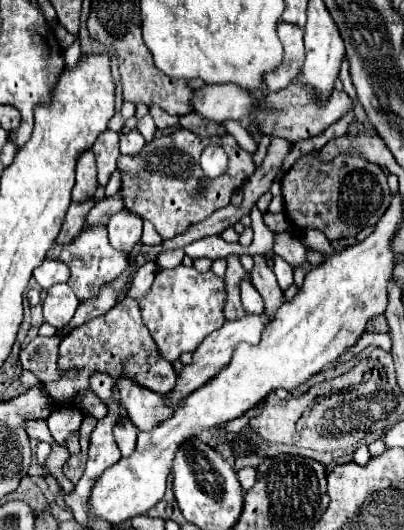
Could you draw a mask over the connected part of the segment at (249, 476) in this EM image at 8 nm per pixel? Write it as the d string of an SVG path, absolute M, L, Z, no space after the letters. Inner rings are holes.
M243 468L243 470L239 470L237 478L239 478L239 482L241 482L241 486L243 486L245 492L251 490L253 484L255 484L255 468Z

